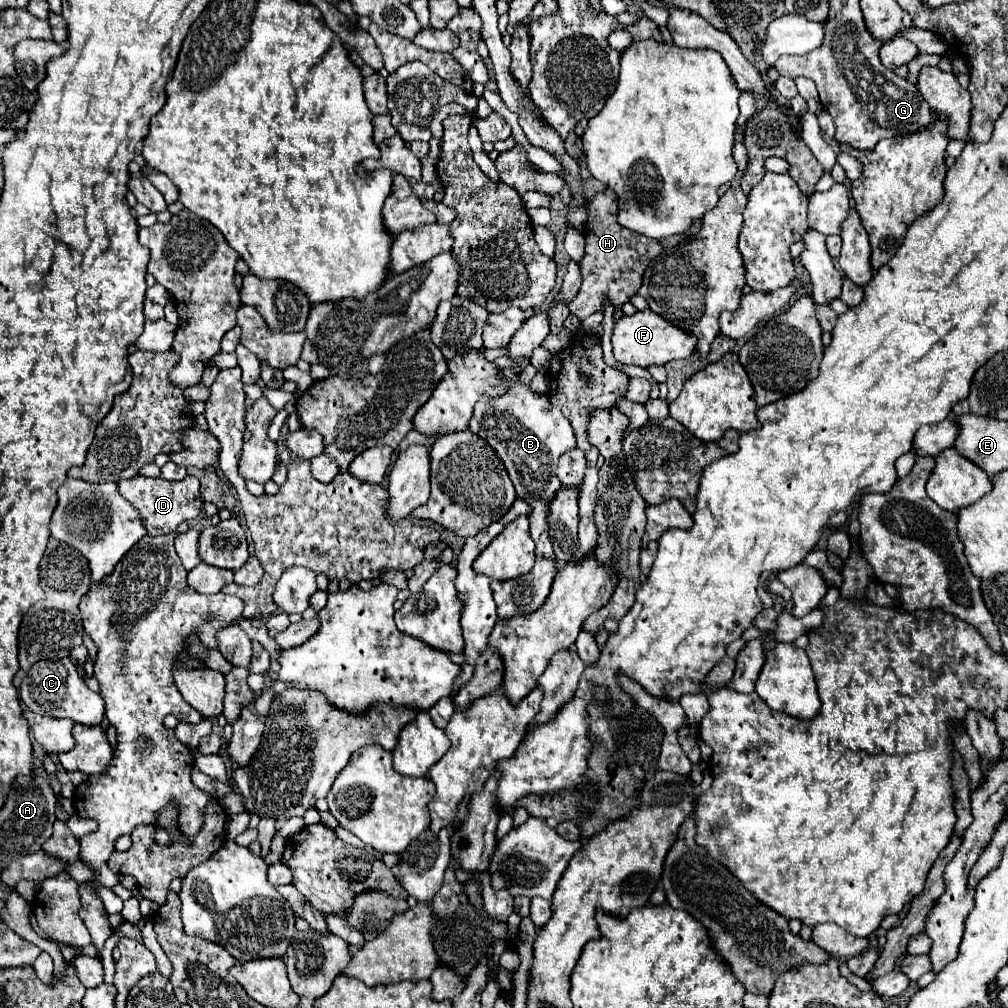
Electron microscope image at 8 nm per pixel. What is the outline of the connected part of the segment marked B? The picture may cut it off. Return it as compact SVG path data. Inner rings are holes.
M507 367L507 369L501 369L499 373L511 385L507 387L505 393L497 397L481 395L469 419L469 431L485 439L497 451L499 459L503 461L515 485L517 497L525 499L533 507L529 515L529 525L531 525L531 539L537 545L535 555L557 563L555 567L559 571L565 567L565 563L555 557L551 541L549 541L547 503L551 495L555 495L555 491L561 487L561 481L555 475L555 467L557 467L559 455L565 449L575 447L575 433L567 417L549 403L549 397L545 393L537 393L521 381L521 371Z

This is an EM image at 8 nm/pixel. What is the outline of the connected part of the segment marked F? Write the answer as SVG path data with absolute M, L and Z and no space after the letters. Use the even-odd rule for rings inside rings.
M651 309L637 311L631 317L623 317L615 321L613 335L613 355L621 363L639 365L639 367L651 367L651 365L665 365L675 359L687 359L695 351L695 339L687 335L685 331L679 331L675 325L667 323L665 319L659 319Z

